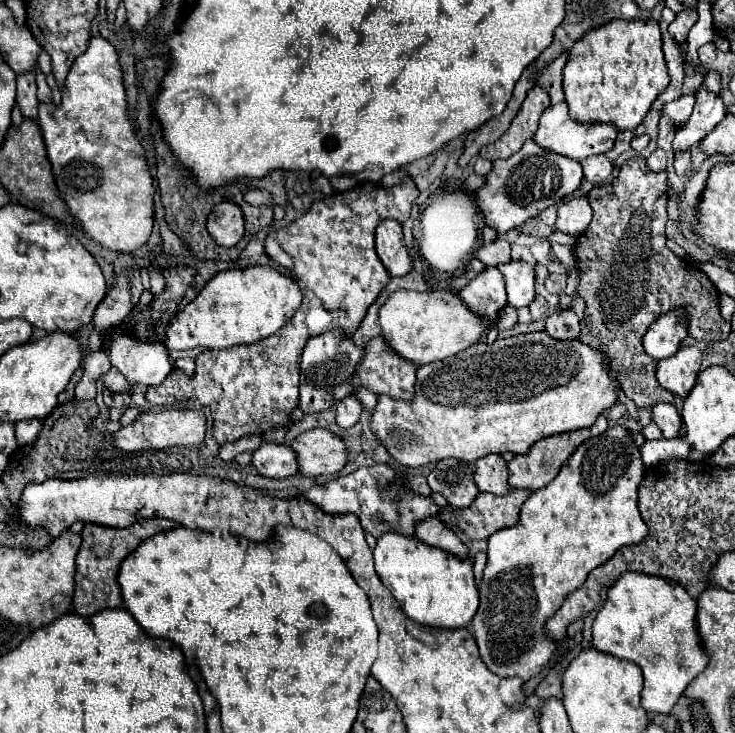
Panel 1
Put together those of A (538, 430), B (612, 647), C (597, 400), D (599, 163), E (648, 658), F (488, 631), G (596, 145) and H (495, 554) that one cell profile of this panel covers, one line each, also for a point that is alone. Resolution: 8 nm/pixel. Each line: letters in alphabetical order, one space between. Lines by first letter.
A C
B E
D
F H
G

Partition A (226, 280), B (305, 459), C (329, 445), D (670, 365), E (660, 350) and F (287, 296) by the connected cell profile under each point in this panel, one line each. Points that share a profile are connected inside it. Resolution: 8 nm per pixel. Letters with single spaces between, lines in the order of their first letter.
A F
B C
D
E

